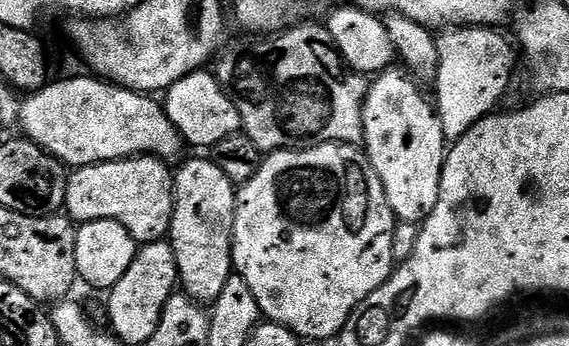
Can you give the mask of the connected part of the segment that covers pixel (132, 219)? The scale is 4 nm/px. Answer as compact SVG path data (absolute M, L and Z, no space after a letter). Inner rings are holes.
M130 156L128 160L112 160L111 162L103 162L102 164L92 164L86 168L79 168L68 173L66 182L66 198L64 211L70 220L78 225L87 222L95 222L96 220L114 220L119 222L119 226L127 226L127 234L131 234L131 238L135 238L138 245L153 244L156 240L165 240L169 235L169 227L171 226L171 218L173 217L173 178L174 173L169 172L170 165L164 160L158 160L156 156Z

